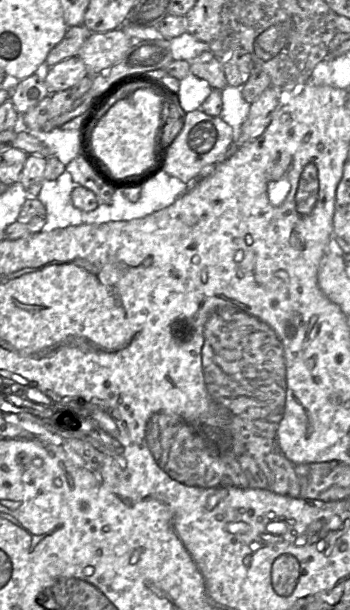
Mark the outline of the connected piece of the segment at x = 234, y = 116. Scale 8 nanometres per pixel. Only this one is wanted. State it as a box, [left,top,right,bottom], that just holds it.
[219,85,251,143]

